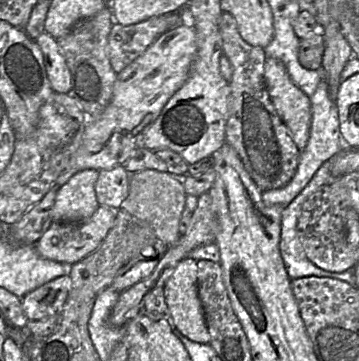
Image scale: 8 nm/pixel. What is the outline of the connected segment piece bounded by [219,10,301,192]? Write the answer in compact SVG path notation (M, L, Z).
M222 11L219 29L223 54L232 65L226 143L235 149L246 171L262 192L284 187L297 171L301 151L270 99L264 74L267 59L265 49L252 46L241 37L235 18L228 11Z

